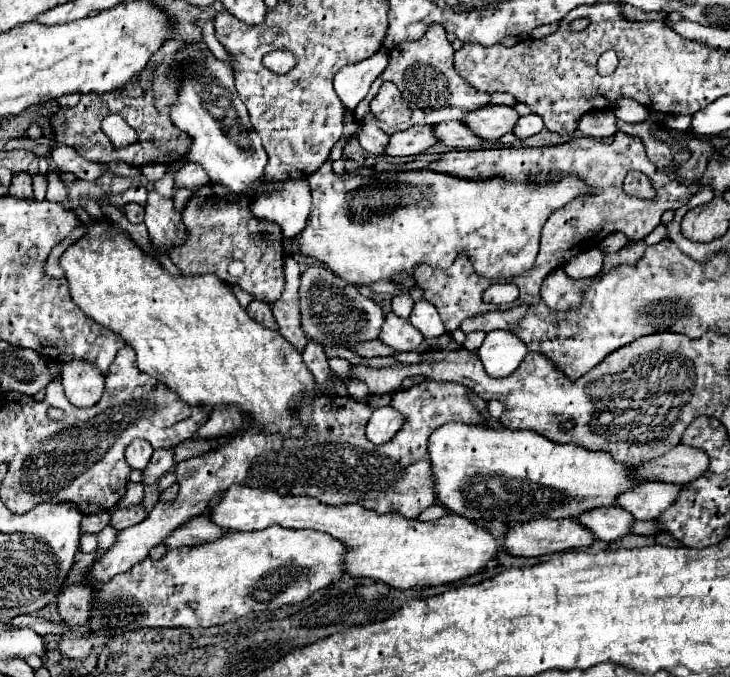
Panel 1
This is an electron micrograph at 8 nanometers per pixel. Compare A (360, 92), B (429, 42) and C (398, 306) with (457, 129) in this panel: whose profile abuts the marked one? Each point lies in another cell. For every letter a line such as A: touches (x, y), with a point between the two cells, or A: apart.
A: apart
B: touches (447, 120)
C: apart

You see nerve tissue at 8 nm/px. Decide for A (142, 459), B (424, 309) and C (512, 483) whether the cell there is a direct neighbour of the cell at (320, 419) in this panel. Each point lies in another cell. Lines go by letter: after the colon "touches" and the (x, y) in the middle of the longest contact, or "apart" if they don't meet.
A: apart
B: apart
C: touches (429, 454)

